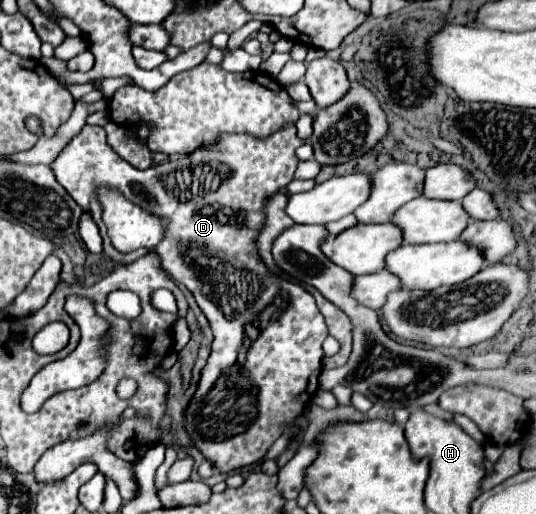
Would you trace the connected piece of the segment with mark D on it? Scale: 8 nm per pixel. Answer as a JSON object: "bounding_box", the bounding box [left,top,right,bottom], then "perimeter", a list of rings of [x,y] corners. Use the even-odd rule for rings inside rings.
{"bounding_box":[52,126,328,474],"perimeter":[[[84,126],[82,132],[52,162],[52,170],[58,182],[76,200],[76,204],[92,216],[92,220],[100,228],[104,254],[116,258],[118,262],[134,262],[144,256],[146,250],[134,250],[132,254],[116,252],[100,216],[100,204],[94,196],[96,186],[118,186],[126,198],[130,198],[144,210],[152,210],[154,214],[170,218],[166,236],[156,246],[156,252],[162,258],[162,266],[172,274],[172,278],[176,282],[182,282],[192,292],[214,334],[212,354],[202,370],[198,388],[188,408],[184,410],[184,430],[190,436],[192,444],[200,450],[200,454],[210,460],[222,474],[258,462],[272,446],[272,442],[282,434],[284,426],[290,424],[306,408],[308,400],[318,390],[318,374],[322,368],[320,362],[324,356],[322,342],[328,336],[324,316],[320,314],[312,294],[308,294],[302,286],[280,280],[272,276],[262,262],[258,264],[260,258],[256,256],[256,250],[252,246],[252,238],[256,238],[256,226],[260,226],[260,206],[264,206],[264,194],[274,194],[278,188],[286,186],[292,180],[298,164],[294,150],[300,144],[302,140],[296,138],[294,126],[286,126],[266,140],[250,138],[246,134],[228,134],[220,138],[216,146],[196,150],[196,154],[182,156],[176,162],[138,170],[110,148],[102,126]]]}

